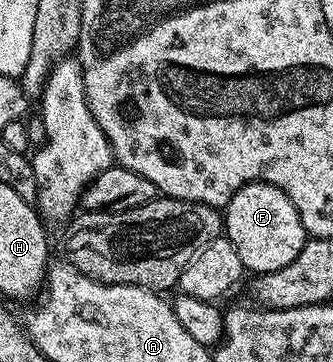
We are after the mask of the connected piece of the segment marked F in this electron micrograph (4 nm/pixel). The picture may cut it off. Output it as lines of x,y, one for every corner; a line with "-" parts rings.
252,182
238,189
224,207
224,234
229,238
247,271
255,275
272,273
292,264
308,235
298,209
280,188
266,182

